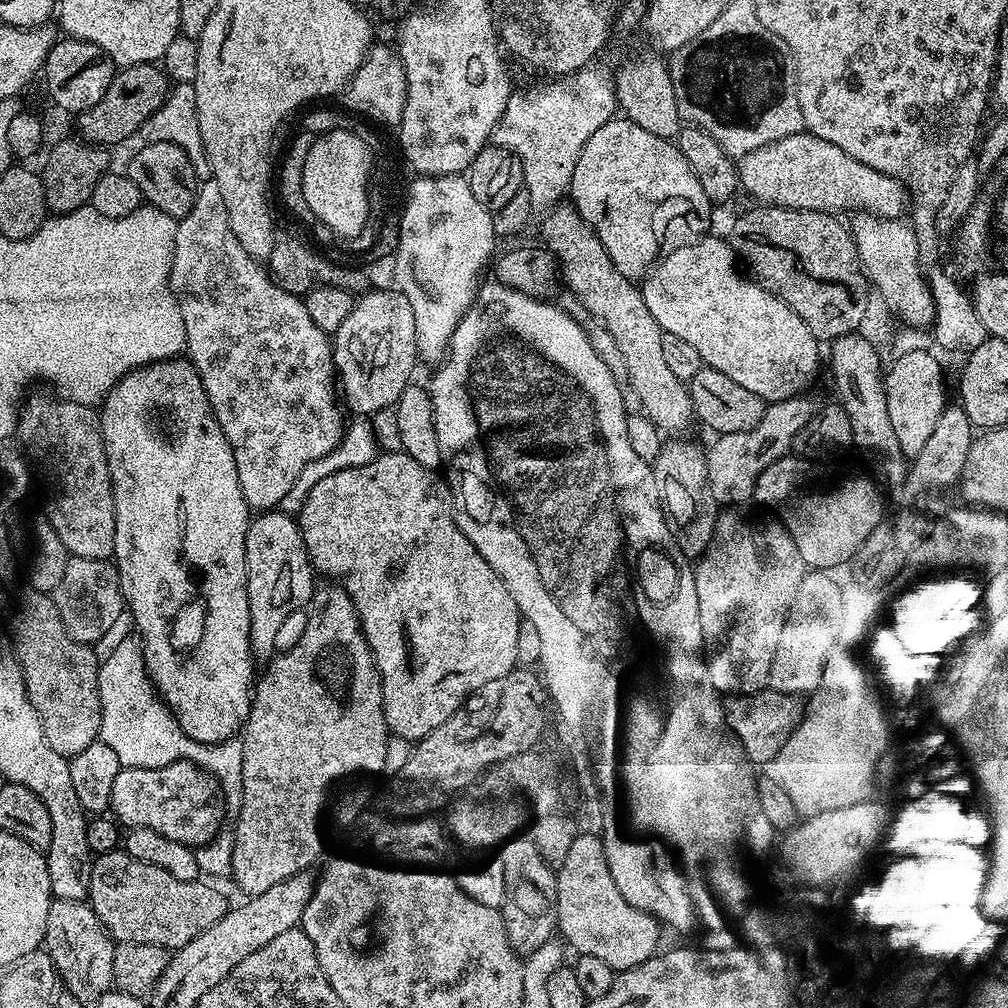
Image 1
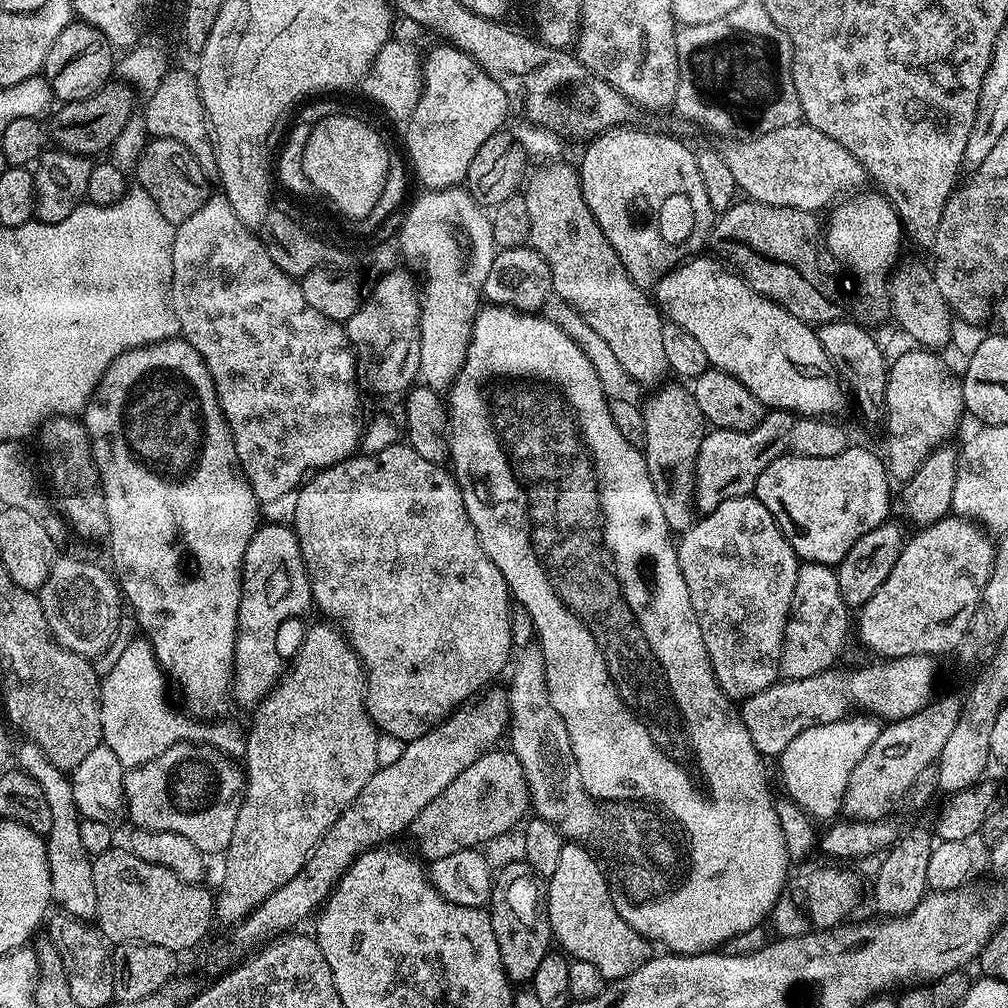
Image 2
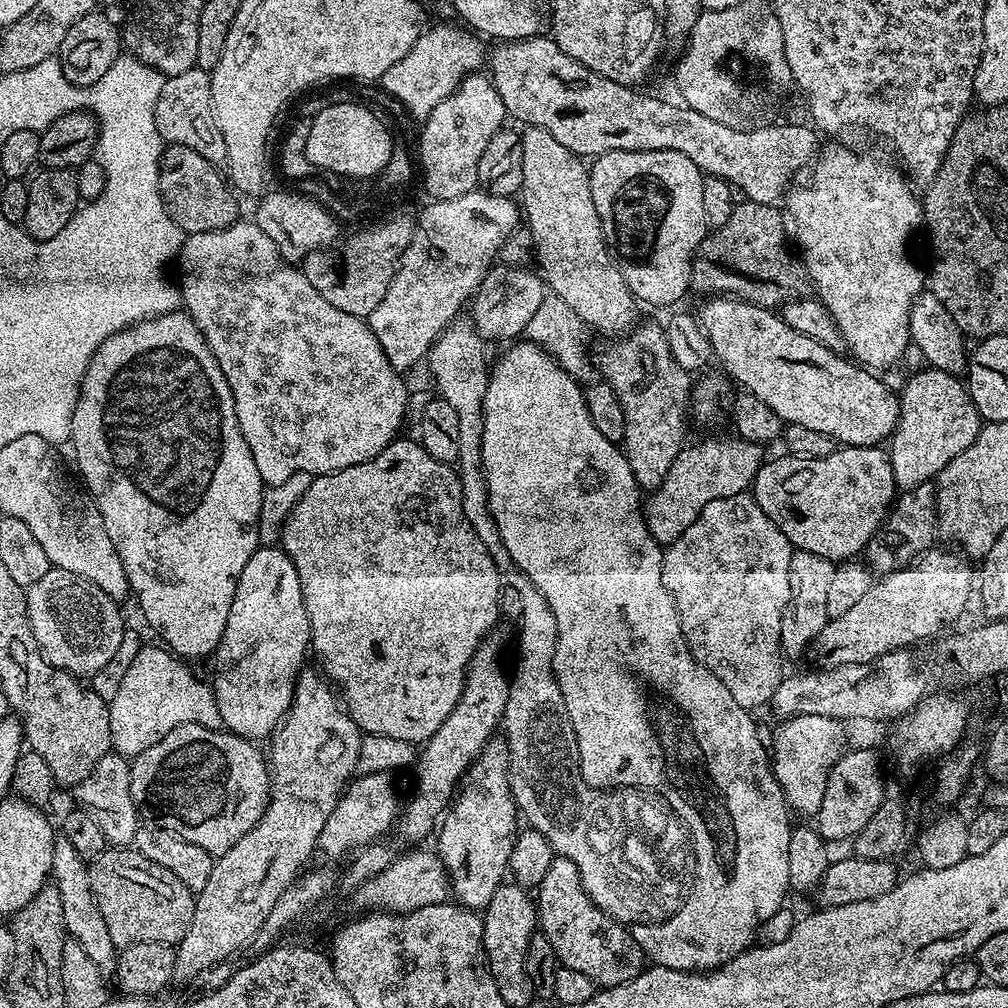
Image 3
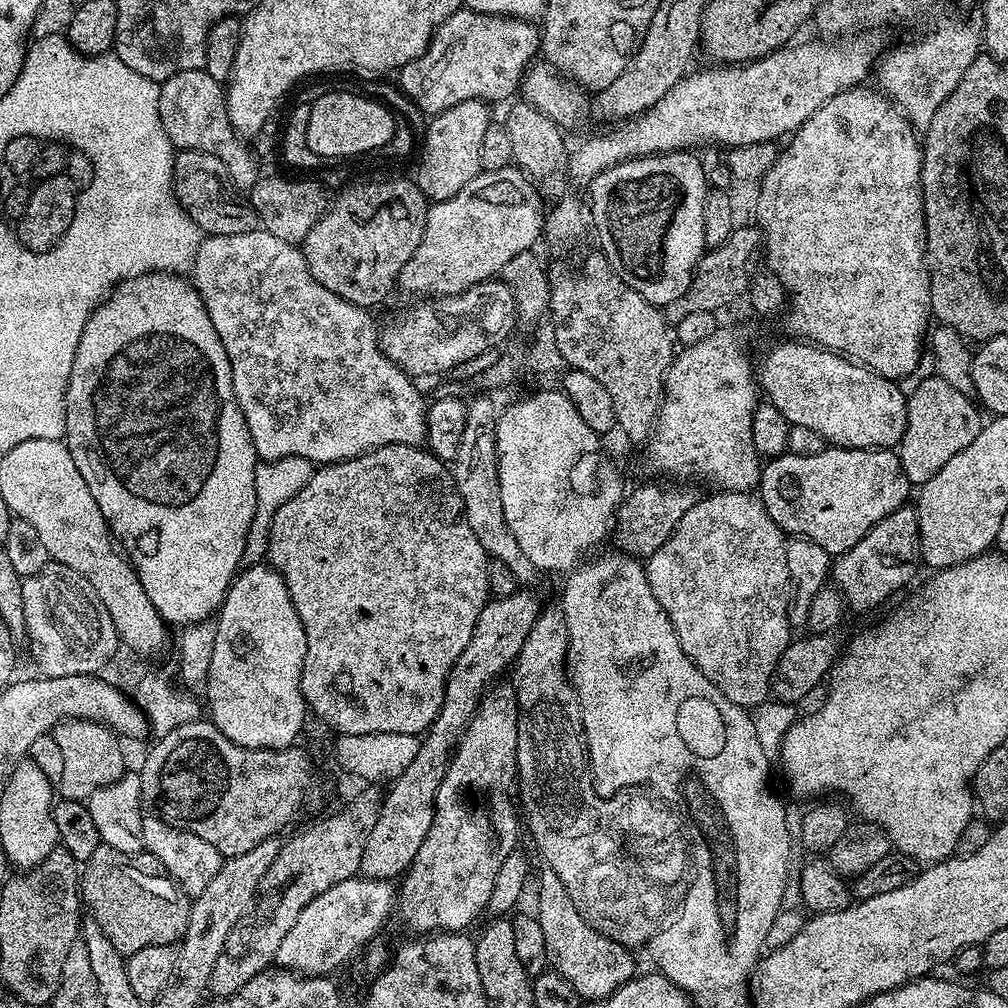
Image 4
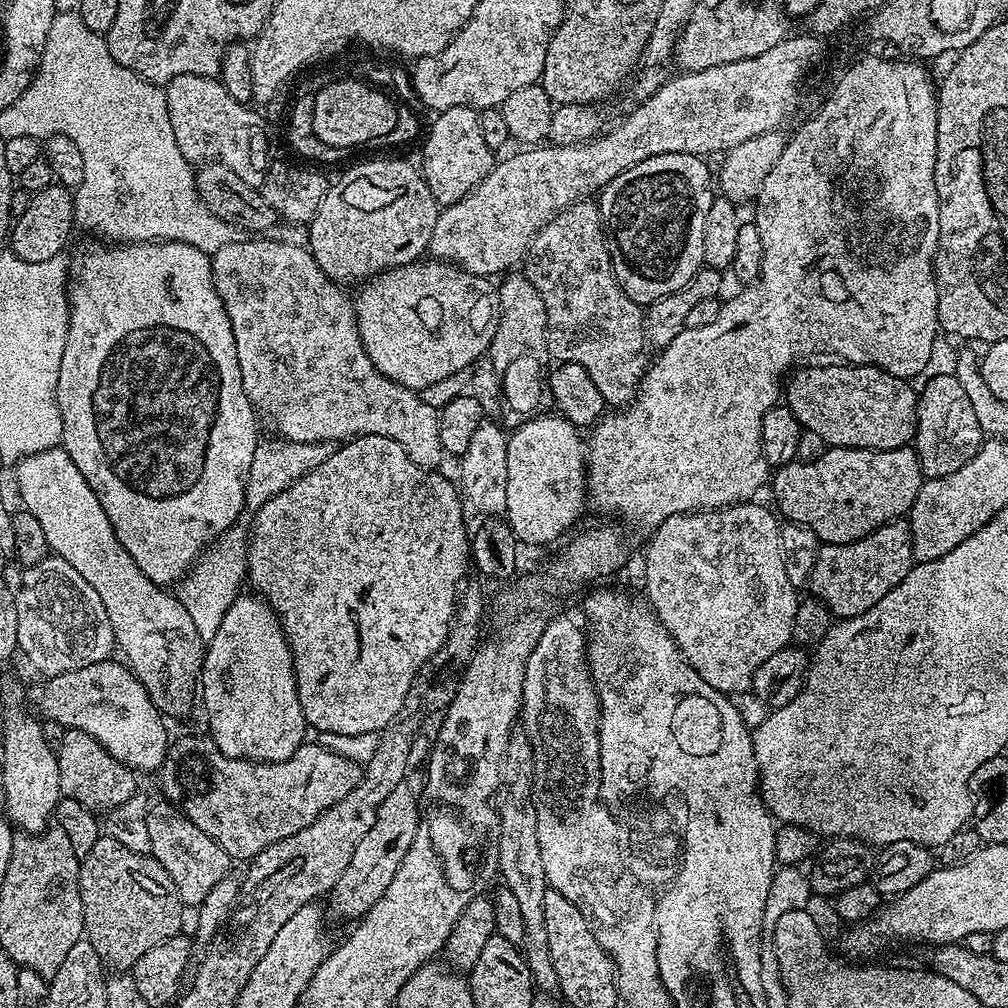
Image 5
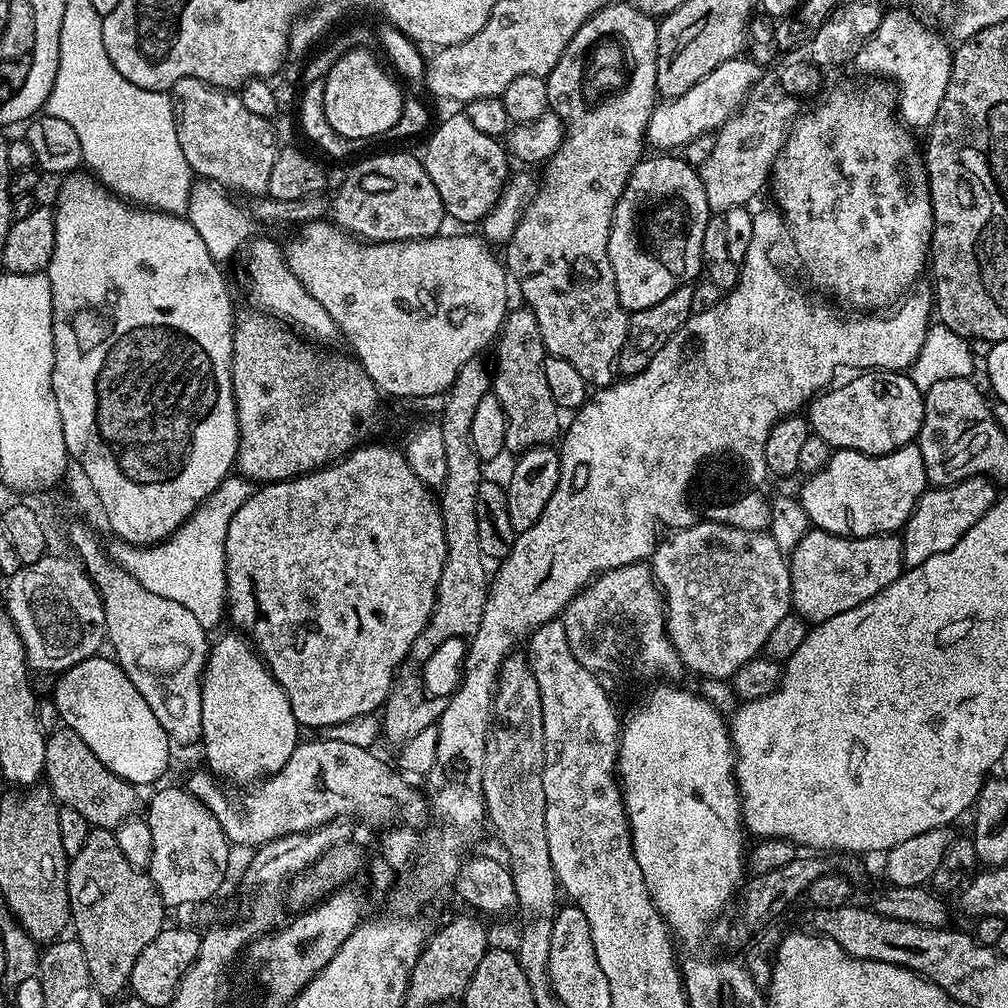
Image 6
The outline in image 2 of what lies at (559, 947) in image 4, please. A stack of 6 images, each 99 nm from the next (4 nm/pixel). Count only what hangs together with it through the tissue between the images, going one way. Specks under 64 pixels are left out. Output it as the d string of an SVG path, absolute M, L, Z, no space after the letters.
M566 842L562 846L562 855L558 857L558 867L555 868L552 876L547 877L548 921L552 927L552 935L555 943L572 960L591 962L598 969L598 974L604 976L605 981L621 980L626 978L626 974L634 974L634 970L638 970L638 966L651 960L654 948L645 936L638 934L638 930L634 930L626 923L622 914L618 914L618 910L614 910L610 880L601 861L589 849L588 853L582 847L584 846L578 842Z

